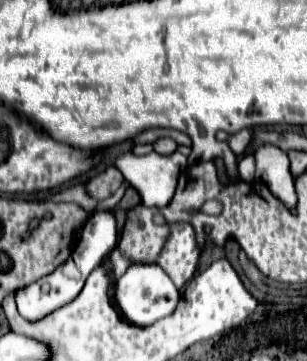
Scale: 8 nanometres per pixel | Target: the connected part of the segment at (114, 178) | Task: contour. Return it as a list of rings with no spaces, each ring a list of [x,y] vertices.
[[[108,167],[106,171],[98,173],[96,177],[92,177],[88,183],[86,183],[86,191],[90,197],[94,197],[96,201],[102,201],[102,199],[108,199],[116,193],[116,189],[120,189],[120,185],[124,183],[122,179],[122,173],[116,169],[116,167]]]

